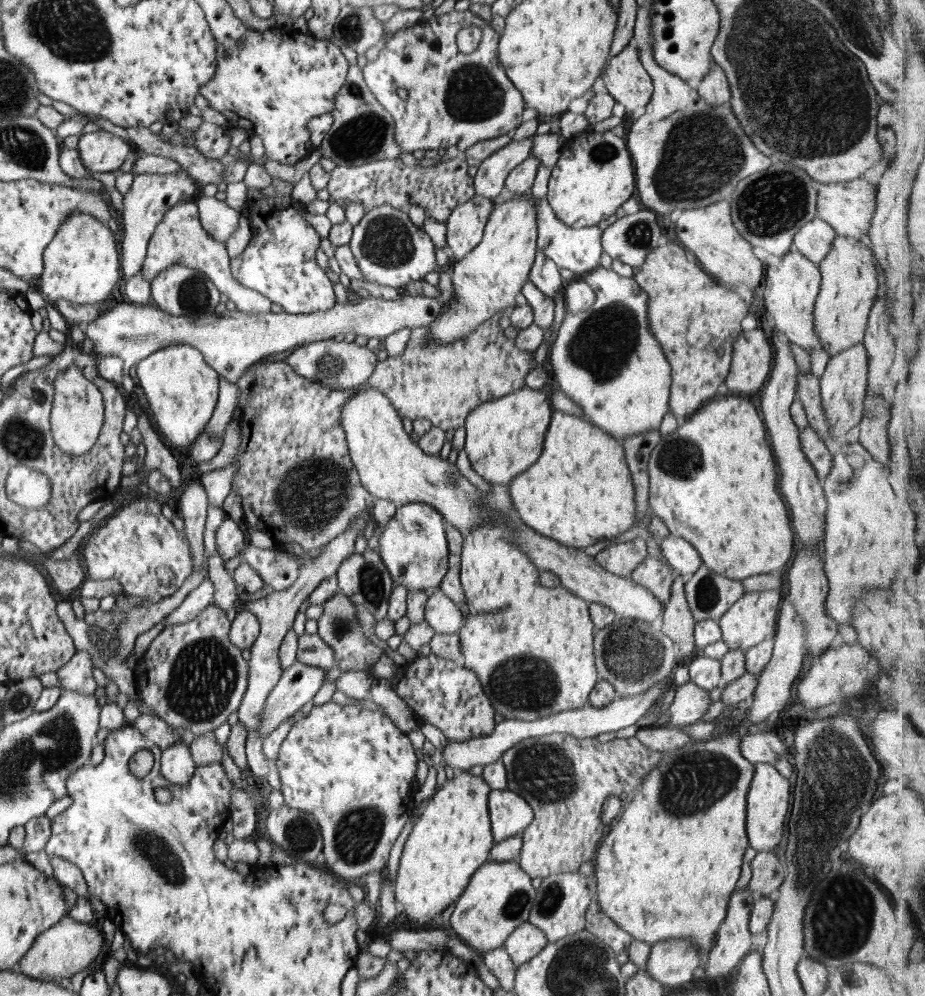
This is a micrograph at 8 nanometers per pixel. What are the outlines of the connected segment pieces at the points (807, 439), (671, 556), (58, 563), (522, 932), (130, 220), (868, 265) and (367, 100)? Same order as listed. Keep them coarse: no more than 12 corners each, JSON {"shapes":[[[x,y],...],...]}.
{"shapes":[[[810,426],[799,439],[806,458],[822,484],[834,454]],[[668,535],[660,543],[666,562],[681,575],[703,564],[683,538]],[[81,554],[44,560],[51,585],[64,597],[86,580]],[[523,922],[503,944],[517,968],[546,945],[546,934]],[[140,174],[123,196],[120,262],[126,282],[141,271],[165,213],[194,200],[176,174]],[[838,235],[820,262],[815,333],[862,343],[877,297],[871,247]],[[358,65],[319,152],[337,166],[397,159],[394,119]]]}

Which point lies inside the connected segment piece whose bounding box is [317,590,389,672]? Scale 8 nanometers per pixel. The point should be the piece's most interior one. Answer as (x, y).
(338, 626)

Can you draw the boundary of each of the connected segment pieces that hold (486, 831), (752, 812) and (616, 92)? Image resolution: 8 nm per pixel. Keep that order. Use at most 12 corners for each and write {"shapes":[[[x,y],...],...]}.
{"shapes":[[[462,771],[430,797],[394,886],[409,920],[459,898],[495,845],[490,785]],[[755,766],[746,830],[757,852],[776,849],[790,808],[790,782]],[[626,45],[607,61],[604,90],[635,120],[645,111],[653,82]]]}

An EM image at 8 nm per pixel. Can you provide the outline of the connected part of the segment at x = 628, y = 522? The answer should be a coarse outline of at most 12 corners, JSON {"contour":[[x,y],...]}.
{"contour":[[554,411],[509,484],[516,516],[579,550],[635,524],[621,440]]}

